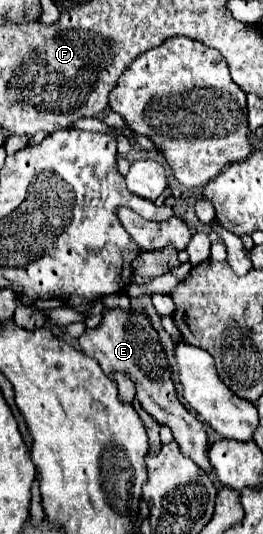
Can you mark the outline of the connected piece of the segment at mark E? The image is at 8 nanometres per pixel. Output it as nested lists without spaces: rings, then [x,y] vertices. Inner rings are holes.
[[[105,310],[101,324],[93,330],[85,330],[79,338],[81,352],[85,356],[95,358],[107,376],[121,372],[135,382],[137,400],[161,426],[169,426],[175,442],[183,456],[191,458],[203,470],[213,470],[207,460],[207,434],[201,420],[197,420],[177,398],[177,388],[171,376],[171,368],[167,366],[163,344],[159,340],[157,330],[153,330],[151,320],[143,312],[135,310]]]

